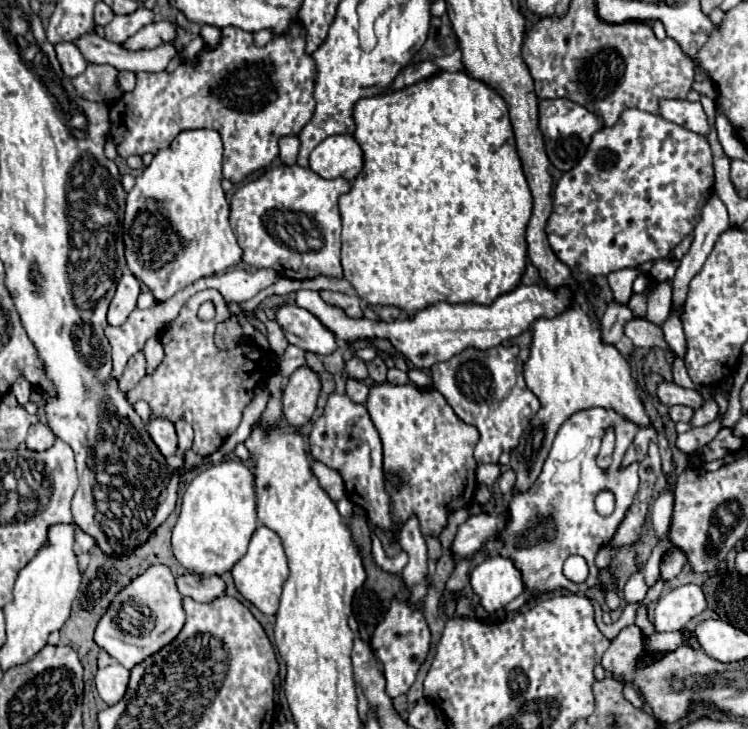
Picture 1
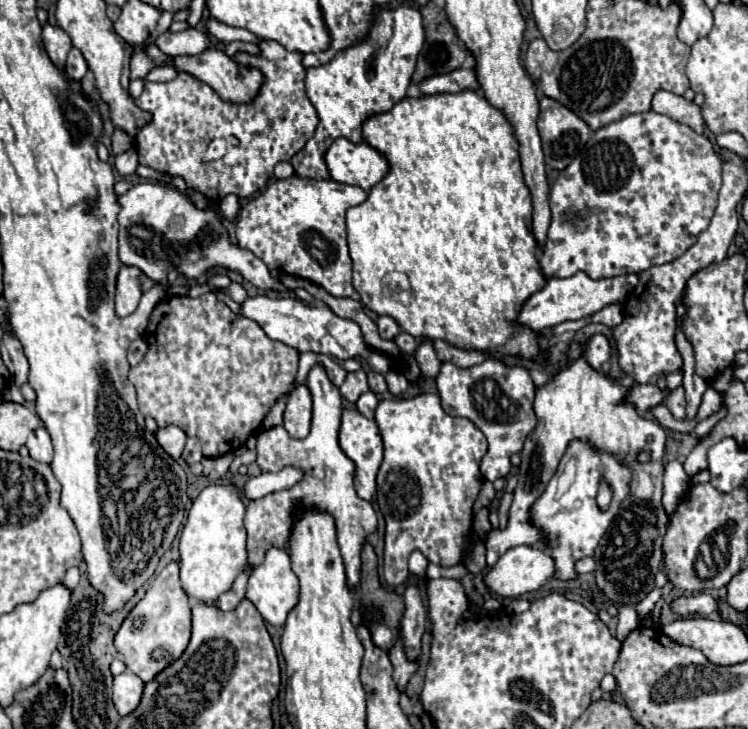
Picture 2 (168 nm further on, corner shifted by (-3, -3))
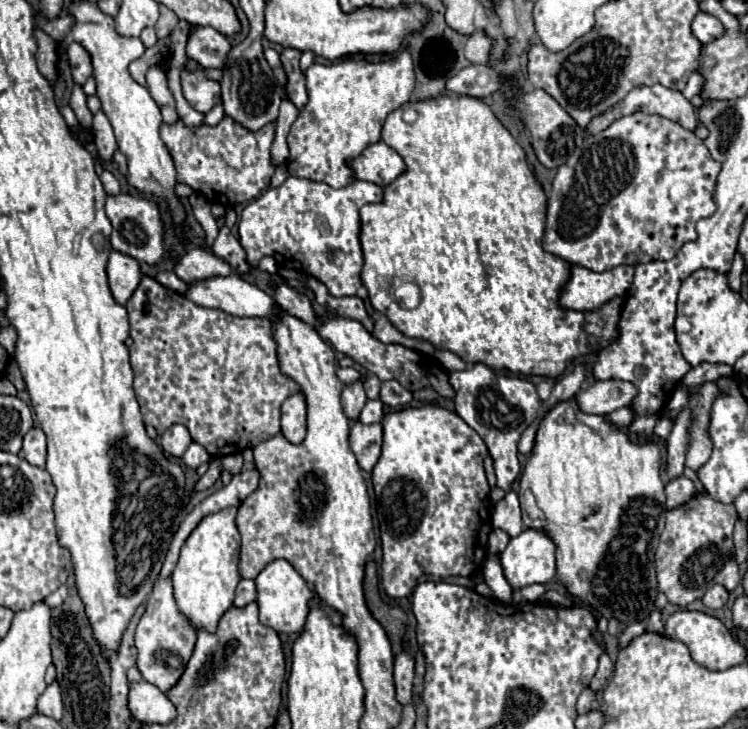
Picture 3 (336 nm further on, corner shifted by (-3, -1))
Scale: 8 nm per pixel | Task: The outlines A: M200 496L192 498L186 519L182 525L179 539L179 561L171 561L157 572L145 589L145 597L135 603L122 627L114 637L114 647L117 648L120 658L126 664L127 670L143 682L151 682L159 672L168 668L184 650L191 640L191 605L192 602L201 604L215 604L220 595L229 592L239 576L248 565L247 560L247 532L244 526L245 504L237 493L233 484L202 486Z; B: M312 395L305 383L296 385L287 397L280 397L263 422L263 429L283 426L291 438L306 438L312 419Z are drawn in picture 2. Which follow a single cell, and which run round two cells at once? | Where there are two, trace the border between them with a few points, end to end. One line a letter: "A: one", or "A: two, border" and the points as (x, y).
A: two, border (179, 561), (179, 584), (192, 601)
B: two, border (287, 397), (283, 407), (282, 425)

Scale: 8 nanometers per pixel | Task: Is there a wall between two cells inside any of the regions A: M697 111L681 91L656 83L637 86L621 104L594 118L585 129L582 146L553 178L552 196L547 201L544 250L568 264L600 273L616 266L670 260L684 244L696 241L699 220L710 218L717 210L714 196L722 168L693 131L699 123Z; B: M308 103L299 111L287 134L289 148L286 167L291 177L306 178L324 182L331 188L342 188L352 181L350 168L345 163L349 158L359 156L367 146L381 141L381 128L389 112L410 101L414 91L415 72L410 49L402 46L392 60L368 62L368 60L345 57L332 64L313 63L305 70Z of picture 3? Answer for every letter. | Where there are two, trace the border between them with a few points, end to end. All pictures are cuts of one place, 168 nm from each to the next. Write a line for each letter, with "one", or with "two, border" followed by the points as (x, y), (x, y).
A: two, border (692, 131), (667, 117), (638, 110), (622, 115), (600, 131), (586, 136)
B: one

